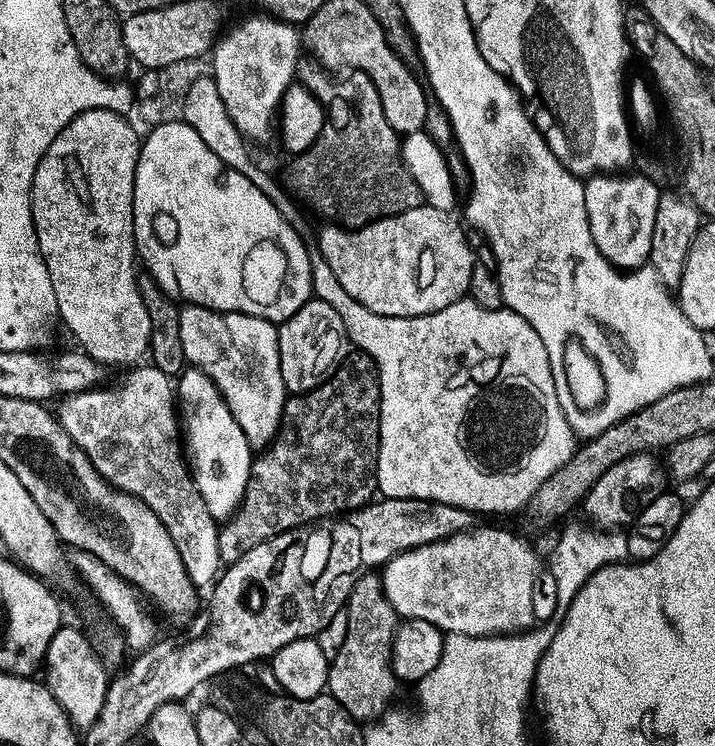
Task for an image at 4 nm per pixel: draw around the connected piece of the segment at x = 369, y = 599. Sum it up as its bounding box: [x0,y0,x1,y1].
[327,574,398,722]

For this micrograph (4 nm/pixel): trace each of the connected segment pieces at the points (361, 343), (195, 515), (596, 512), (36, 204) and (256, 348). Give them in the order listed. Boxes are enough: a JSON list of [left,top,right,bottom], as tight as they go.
[[312,258,578,514],[58,366,222,590],[582,453,668,532],[32,110,151,366],[180,306,290,450]]

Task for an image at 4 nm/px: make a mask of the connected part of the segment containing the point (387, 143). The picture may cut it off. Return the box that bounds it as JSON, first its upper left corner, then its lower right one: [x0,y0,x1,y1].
[295,104,425,230]

